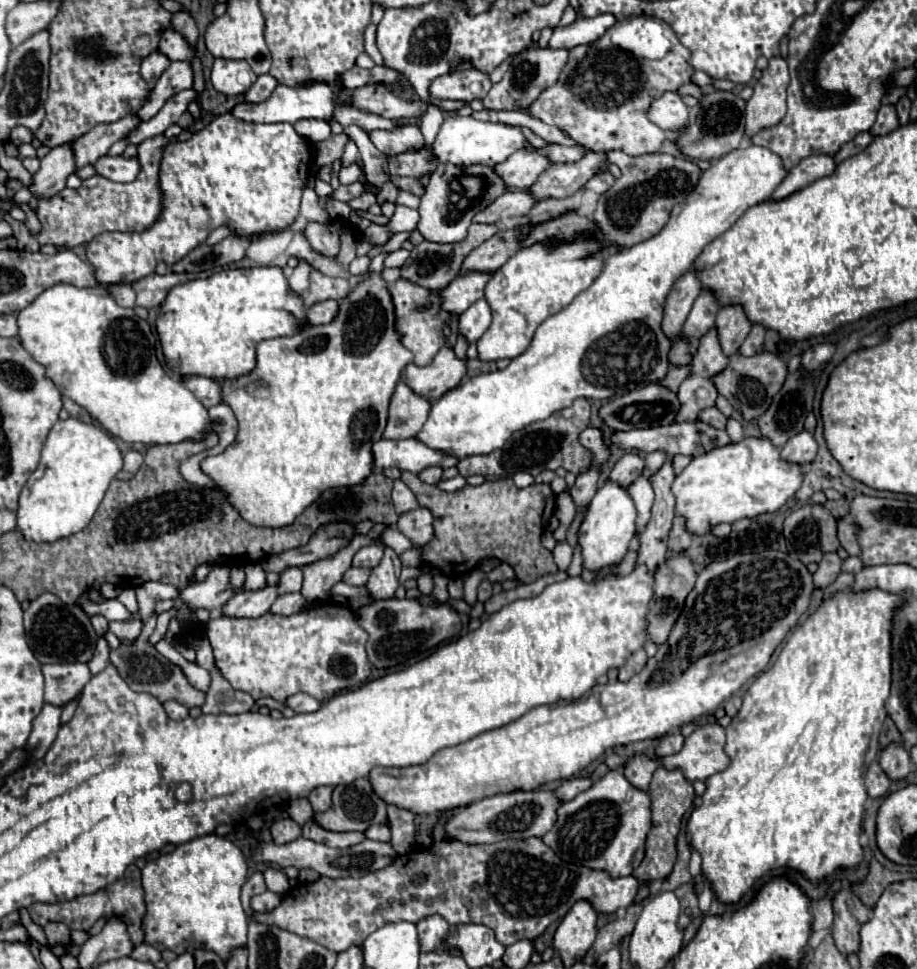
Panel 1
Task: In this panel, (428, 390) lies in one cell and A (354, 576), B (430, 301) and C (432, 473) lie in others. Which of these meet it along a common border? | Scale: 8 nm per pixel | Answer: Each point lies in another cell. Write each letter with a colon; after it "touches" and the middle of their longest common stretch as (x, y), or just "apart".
A: apart
B: touches (432, 359)
C: apart

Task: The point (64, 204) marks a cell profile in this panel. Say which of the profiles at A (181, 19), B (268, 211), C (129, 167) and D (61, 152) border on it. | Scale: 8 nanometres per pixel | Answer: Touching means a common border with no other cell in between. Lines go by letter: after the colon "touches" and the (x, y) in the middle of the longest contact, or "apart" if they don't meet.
A: apart
B: touches (161, 203)
C: touches (122, 182)
D: touches (52, 195)

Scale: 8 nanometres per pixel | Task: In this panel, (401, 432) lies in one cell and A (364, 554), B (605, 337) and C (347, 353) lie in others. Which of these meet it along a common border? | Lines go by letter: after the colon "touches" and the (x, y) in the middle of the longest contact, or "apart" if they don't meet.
A: apart
B: touches (425, 420)
C: touches (388, 407)

